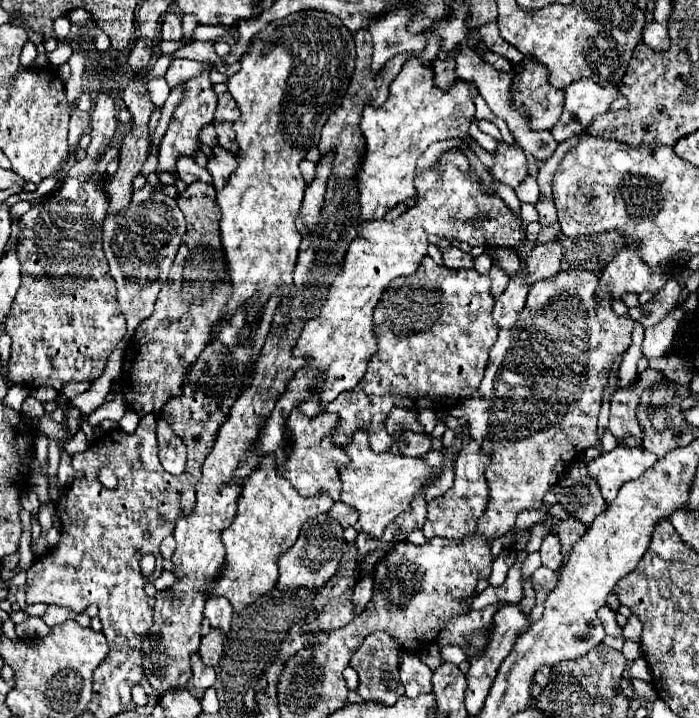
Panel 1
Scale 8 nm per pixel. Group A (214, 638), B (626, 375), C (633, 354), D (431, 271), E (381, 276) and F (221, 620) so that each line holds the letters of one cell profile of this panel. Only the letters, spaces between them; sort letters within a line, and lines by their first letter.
A
B C
D
E
F

